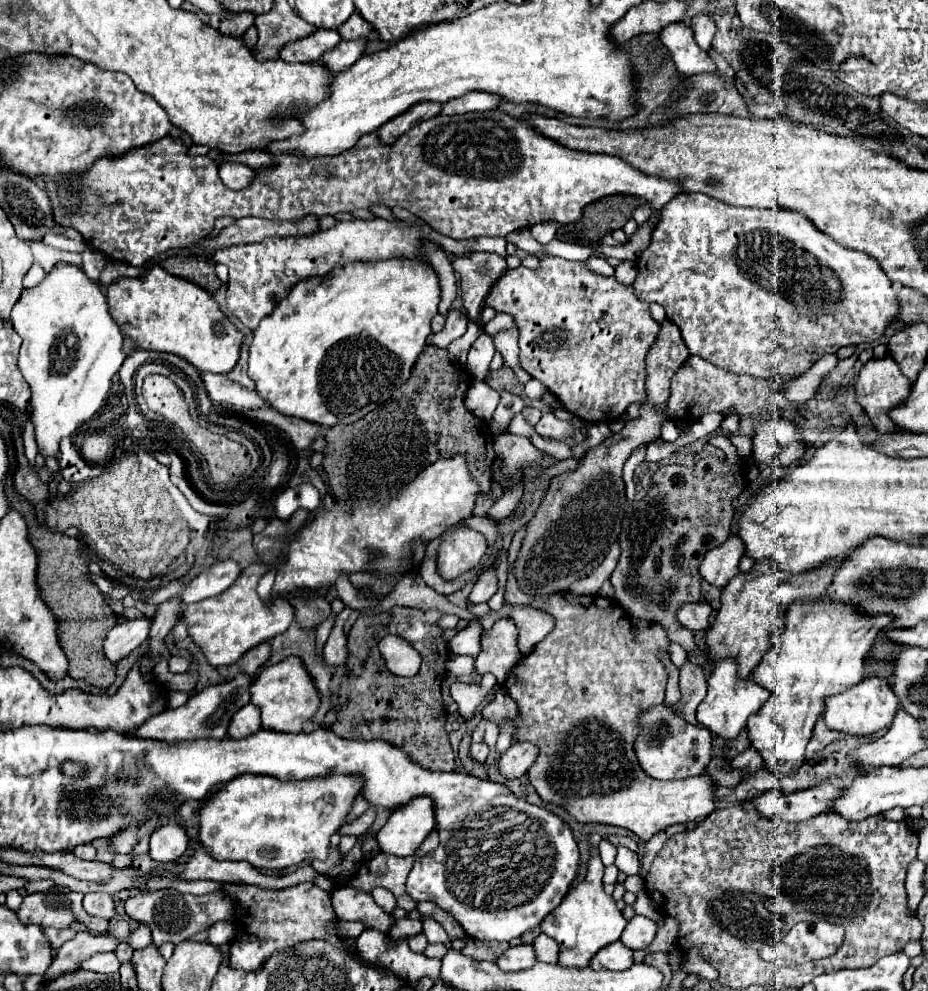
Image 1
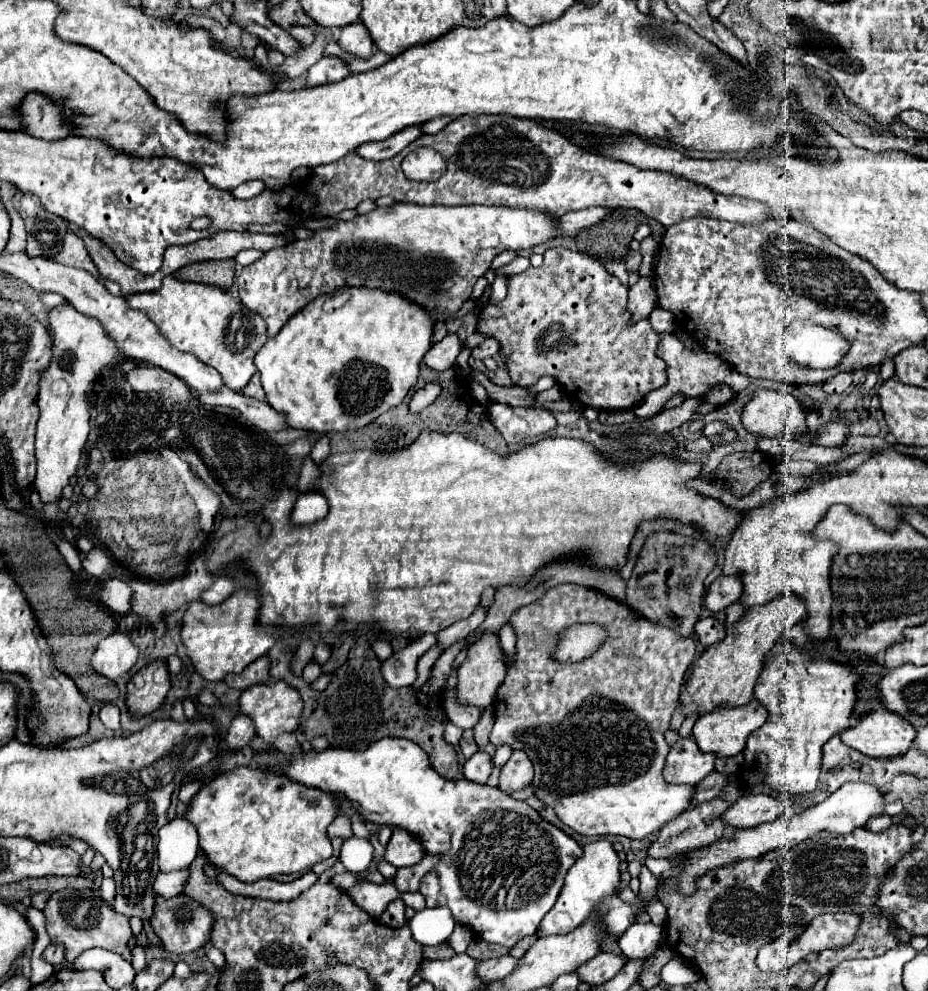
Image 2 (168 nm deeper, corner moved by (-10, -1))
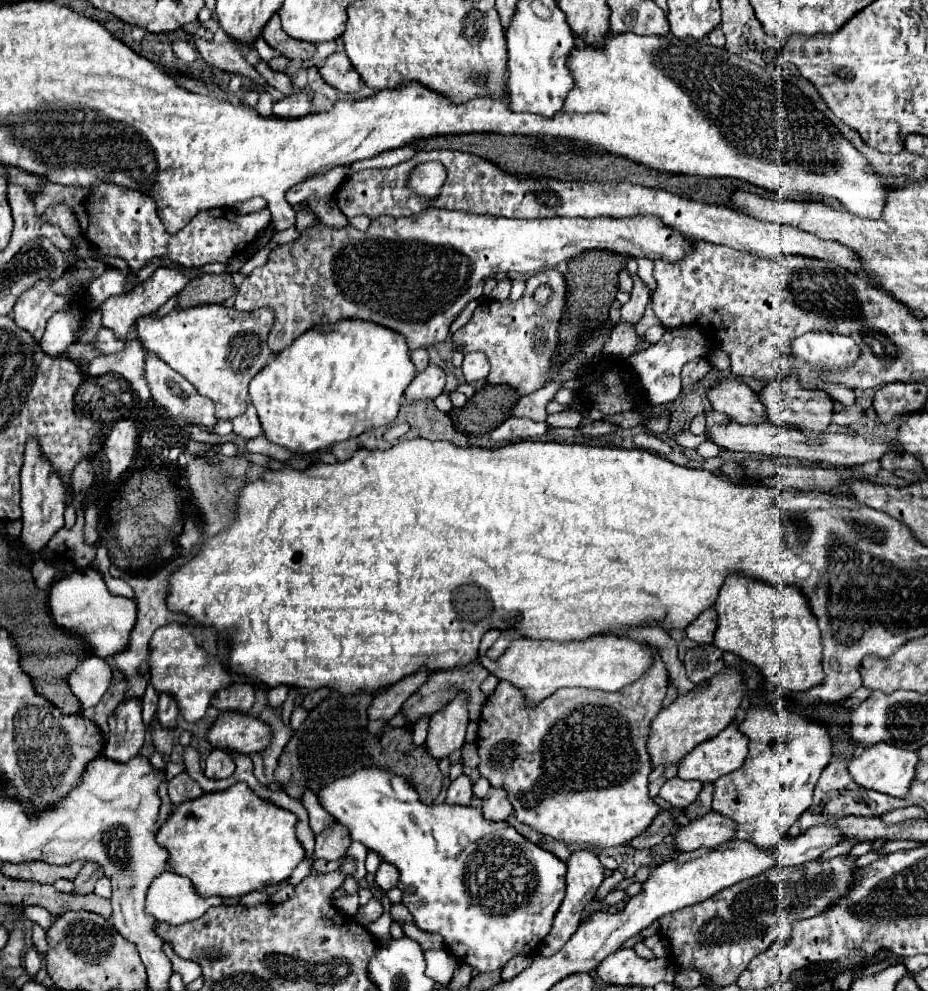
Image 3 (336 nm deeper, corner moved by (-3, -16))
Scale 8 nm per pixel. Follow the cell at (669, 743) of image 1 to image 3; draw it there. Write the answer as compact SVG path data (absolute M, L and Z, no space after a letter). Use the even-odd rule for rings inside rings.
M678 776L672 780L666 780L660 788L660 796L670 802L674 808L688 808L700 794L702 784L700 782L684 782Z

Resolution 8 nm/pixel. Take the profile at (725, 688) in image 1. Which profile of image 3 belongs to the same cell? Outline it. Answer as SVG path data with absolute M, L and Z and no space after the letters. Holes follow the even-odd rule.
M730 724L716 738L710 738L698 744L678 766L678 776L682 780L698 782L716 782L720 776L726 776L738 770L744 764L748 738L740 734L738 726Z

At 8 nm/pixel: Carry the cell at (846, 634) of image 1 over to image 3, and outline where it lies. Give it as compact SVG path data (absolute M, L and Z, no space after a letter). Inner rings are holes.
M764 704L750 708L746 720L738 728L748 738L748 756L742 768L714 782L712 810L736 822L736 840L752 842L758 848L776 848L788 838L790 826L800 818L800 814L812 806L812 792L818 776L832 758L832 742L824 726L808 722L794 712L774 712Z

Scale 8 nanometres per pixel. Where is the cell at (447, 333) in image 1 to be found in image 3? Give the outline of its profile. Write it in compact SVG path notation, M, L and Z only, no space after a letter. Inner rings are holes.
M428 366L424 372L418 372L410 386L404 390L404 398L408 404L416 404L420 400L434 400L442 394L446 382L446 374L438 366Z

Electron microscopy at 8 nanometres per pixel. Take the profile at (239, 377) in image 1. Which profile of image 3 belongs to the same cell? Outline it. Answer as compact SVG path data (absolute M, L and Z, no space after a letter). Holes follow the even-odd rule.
M252 404L246 408L244 414L236 416L236 418L232 420L232 424L234 424L234 432L240 434L240 436L246 438L246 440L256 438L256 436L262 434L262 426L260 426L260 420L258 420L258 416L256 416L256 408L252 408Z

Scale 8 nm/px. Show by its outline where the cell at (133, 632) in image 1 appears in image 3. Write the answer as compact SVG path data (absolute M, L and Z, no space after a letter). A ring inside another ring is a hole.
M88 656L74 672L70 672L68 686L72 694L78 698L82 710L86 710L100 702L110 680L112 680L112 670L108 662L96 656Z

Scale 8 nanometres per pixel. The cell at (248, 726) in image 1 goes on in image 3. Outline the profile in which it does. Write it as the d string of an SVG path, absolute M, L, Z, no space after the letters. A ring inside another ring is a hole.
M212 750L212 754L206 758L206 768L204 774L210 780L224 780L232 776L234 772L234 762L232 756L224 750Z

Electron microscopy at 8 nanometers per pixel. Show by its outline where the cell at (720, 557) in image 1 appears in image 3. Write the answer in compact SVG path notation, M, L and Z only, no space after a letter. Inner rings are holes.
M710 608L706 612L702 612L688 628L686 628L686 636L696 642L696 644L712 644L716 632L716 610Z

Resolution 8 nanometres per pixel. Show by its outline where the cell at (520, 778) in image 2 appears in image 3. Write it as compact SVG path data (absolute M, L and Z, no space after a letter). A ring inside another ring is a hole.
M490 788L490 792L482 800L482 814L490 822L506 820L512 814L512 806L506 800L506 792L498 788Z

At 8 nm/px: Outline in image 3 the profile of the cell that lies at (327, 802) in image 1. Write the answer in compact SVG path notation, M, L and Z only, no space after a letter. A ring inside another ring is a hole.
M238 782L238 784L230 786L228 790L208 792L208 794L202 794L200 798L186 800L186 802L182 802L182 804L178 804L178 806L174 808L174 812L168 816L168 820L166 820L166 822L160 826L160 830L156 832L156 842L158 842L162 848L168 850L168 866L170 866L170 870L172 870L174 874L180 874L180 876L190 878L192 888L196 890L196 894L200 894L200 896L214 896L214 894L216 894L216 896L224 896L224 898L226 898L226 896L244 896L244 894L248 894L248 892L252 892L252 890L262 890L262 888L266 888L266 886L274 886L274 884L280 884L280 882L288 880L290 874L292 874L292 870L304 860L304 848L302 848L302 844L296 840L294 824L296 824L296 816L294 816L292 812L288 812L288 810L284 810L284 808L278 808L278 806L274 806L274 804L258 798L246 784L240 784L240 782Z

